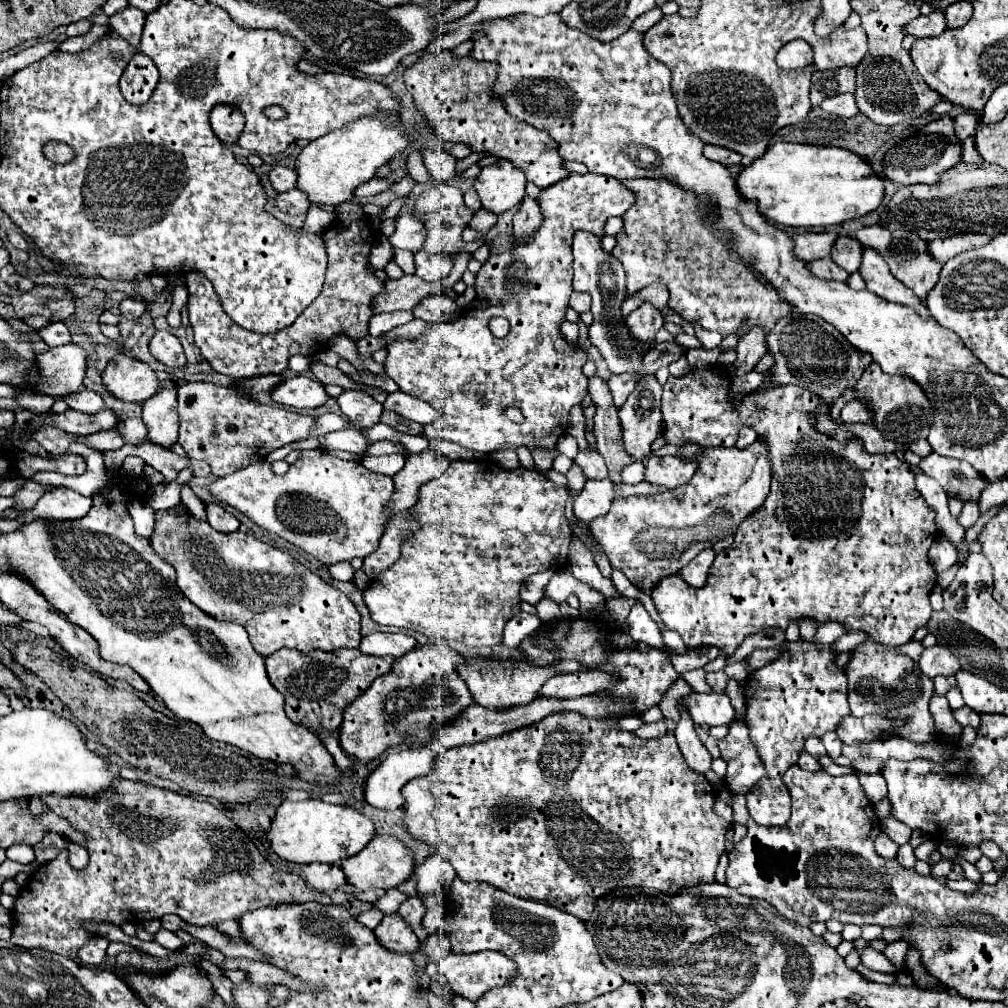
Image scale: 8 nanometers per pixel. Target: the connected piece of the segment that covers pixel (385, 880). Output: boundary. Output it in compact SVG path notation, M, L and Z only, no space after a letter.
M375 835L373 841L361 853L357 853L353 857L347 857L341 863L341 869L345 871L347 881L353 887L357 887L359 891L367 891L367 889L373 889L373 887L391 889L391 887L397 887L399 883L407 881L413 875L415 859L413 859L411 849L403 841L399 841L397 837L391 837L391 835Z

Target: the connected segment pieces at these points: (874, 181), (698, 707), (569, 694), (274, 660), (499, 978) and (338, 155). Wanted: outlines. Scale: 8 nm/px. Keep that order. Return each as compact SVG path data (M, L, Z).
M785 141L771 145L763 157L755 159L749 167L743 167L737 177L737 187L745 199L759 201L761 215L787 227L829 227L843 221L859 219L873 213L885 197L885 181L861 155L841 147L819 147Z
M691 693L683 699L691 719L697 725L729 725L735 721L735 709L725 693Z
M577 671L567 675L557 675L549 679L537 697L557 697L557 699L575 699L583 695L597 693L613 683L613 677L605 671Z
M279 649L277 653L265 657L267 675L273 687L283 693L287 715L311 731L319 727L339 729L345 707L349 707L377 677L389 673L393 663L393 657L365 655L359 649L339 649L331 653L301 653L295 649Z
M479 951L473 955L449 955L447 959L439 961L439 973L447 977L449 987L457 995L477 1001L477 997L485 995L485 991L509 985L509 981L513 981L513 977L517 977L517 965L513 965L513 961L509 961L503 953Z
M379 111L353 119L351 123L335 129L315 141L311 141L297 157L297 189L305 191L311 203L339 205L351 199L353 189L375 177L377 169L383 167L393 155L409 149L419 137L415 125L407 123L401 113Z

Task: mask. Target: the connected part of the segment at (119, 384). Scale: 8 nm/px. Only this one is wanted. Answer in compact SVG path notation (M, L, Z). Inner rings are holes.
M119 353L103 371L105 387L123 401L145 401L157 393L159 379L149 363Z

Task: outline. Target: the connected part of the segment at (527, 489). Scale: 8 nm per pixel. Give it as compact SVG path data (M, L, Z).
M483 457L483 459L475 459L475 461L451 461L449 469L445 473L441 473L437 479L425 483L419 489L419 501L413 509L421 529L403 543L401 549L401 557L395 565L391 565L387 571L383 571L363 593L365 597L365 605L373 617L375 623L379 625L391 625L391 627L399 627L399 629L413 629L419 631L423 635L427 635L429 639L447 639L447 641L459 641L465 643L469 647L483 647L483 645L497 645L501 643L503 637L503 627L505 623L519 613L519 591L521 585L535 573L547 571L547 569L561 569L567 563L567 549L571 543L571 529L567 525L567 519L563 515L565 509L565 499L567 499L567 487L555 485L553 481L549 481L545 475L537 473L537 471L529 471L529 469L517 469L517 471L505 471L499 465L493 463L493 459Z

